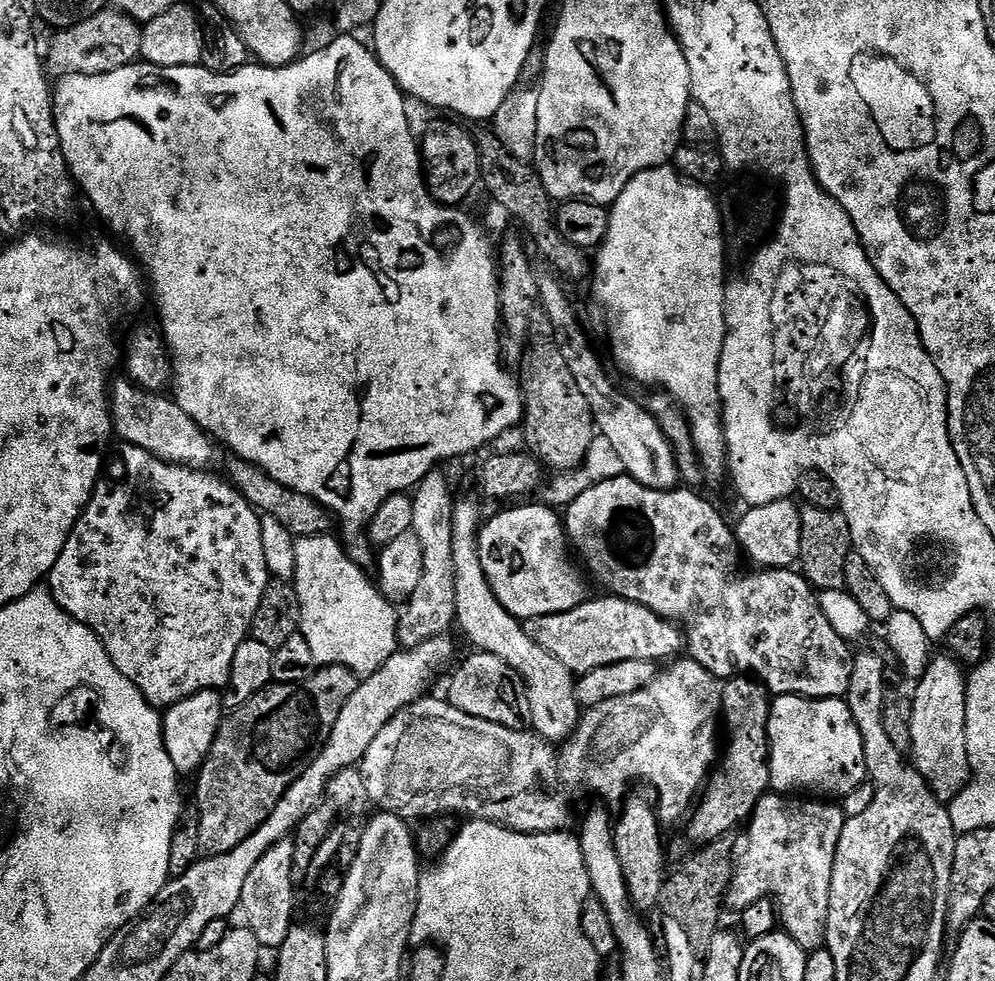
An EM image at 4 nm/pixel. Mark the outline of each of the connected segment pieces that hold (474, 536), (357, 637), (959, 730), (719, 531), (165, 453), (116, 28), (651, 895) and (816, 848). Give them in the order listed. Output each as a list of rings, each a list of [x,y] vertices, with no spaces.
[[[472,500],[455,501],[452,510],[452,553],[454,554],[454,599],[456,602],[456,622],[455,627],[461,628],[469,642],[473,644],[476,652],[494,654],[494,658],[502,658],[506,666],[510,666],[524,682],[526,698],[530,698],[530,718],[532,719],[531,731],[549,742],[567,741],[575,732],[577,724],[580,723],[582,709],[576,697],[577,677],[554,654],[546,654],[530,634],[526,634],[523,623],[498,602],[490,582],[486,578],[486,570],[482,570],[482,558],[480,557],[480,530],[482,519],[480,520],[480,508]]]
[[[333,535],[296,539],[295,578],[293,588],[298,594],[300,608],[300,631],[306,638],[317,667],[340,665],[350,669],[361,679],[373,676],[399,649],[397,607],[381,594],[379,587],[368,580],[367,571],[349,558],[343,543]]]
[[[933,655],[928,661],[926,674],[915,685],[916,692],[911,693],[910,760],[935,796],[945,802],[951,802],[960,795],[970,779],[966,750],[968,681],[960,661],[951,655],[943,655]]]
[[[630,475],[610,478],[606,482],[591,484],[574,502],[567,505],[568,516],[563,517],[566,535],[574,549],[575,555],[584,559],[583,567],[589,573],[593,572],[602,583],[605,584],[607,591],[613,596],[646,606],[654,614],[658,614],[664,620],[679,622],[682,625],[683,635],[686,637],[686,652],[691,659],[694,659],[706,669],[711,676],[727,682],[738,676],[755,678],[768,689],[773,697],[778,696],[807,696],[813,700],[834,700],[844,698],[848,695],[850,686],[850,674],[854,663],[854,652],[849,641],[844,640],[826,622],[826,614],[822,614],[820,597],[817,589],[813,588],[799,571],[786,568],[770,568],[767,570],[751,570],[743,576],[740,573],[740,560],[742,561],[742,549],[736,540],[736,533],[731,523],[724,521],[724,516],[708,500],[703,500],[699,496],[699,491],[689,490],[687,487],[680,486],[671,492],[654,490],[642,486]]]
[[[116,378],[110,384],[110,403],[112,405],[113,433],[119,439],[121,436],[121,441],[124,444],[138,446],[168,464],[183,464],[187,467],[201,470],[207,469],[209,467],[208,463],[215,458],[217,445],[212,437],[200,429],[198,422],[194,422],[190,418],[190,414],[186,414],[186,410],[182,410],[182,406],[176,404],[175,399],[169,398],[164,394],[148,392],[145,388],[140,388],[137,384],[133,384],[127,378],[121,378],[121,380]]]
[[[105,10],[86,18],[72,28],[57,31],[52,45],[46,48],[46,68],[53,77],[86,74],[101,76],[110,70],[125,68],[140,60],[143,27],[119,10]]]
[[[629,795],[623,801],[624,809],[614,820],[612,837],[618,854],[618,862],[622,862],[622,876],[626,878],[626,890],[632,907],[641,914],[651,913],[658,902],[658,894],[662,894],[662,886],[666,879],[664,872],[664,840],[660,837],[662,825],[658,808],[644,796]]]
[[[769,794],[764,796],[756,803],[756,809],[753,810],[750,819],[747,821],[746,829],[748,833],[744,836],[744,844],[739,845],[738,855],[736,857],[736,868],[732,871],[732,881],[728,887],[726,897],[727,907],[735,910],[743,910],[749,908],[754,902],[771,898],[776,906],[778,913],[778,924],[783,932],[788,935],[794,942],[798,942],[798,946],[803,948],[805,953],[811,954],[817,952],[818,949],[825,947],[828,939],[828,911],[830,910],[830,882],[834,874],[834,858],[838,850],[838,838],[842,838],[842,830],[845,822],[844,809],[839,803],[825,802],[820,798],[793,798],[788,794]]]

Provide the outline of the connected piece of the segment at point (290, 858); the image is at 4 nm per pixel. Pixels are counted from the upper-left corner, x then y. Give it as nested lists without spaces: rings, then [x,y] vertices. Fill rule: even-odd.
[[[291,839],[278,842],[262,856],[258,866],[250,870],[246,886],[242,886],[239,911],[244,912],[243,923],[258,938],[261,949],[278,950],[286,942],[294,923],[292,911],[296,908],[298,893],[294,886],[294,843]]]

